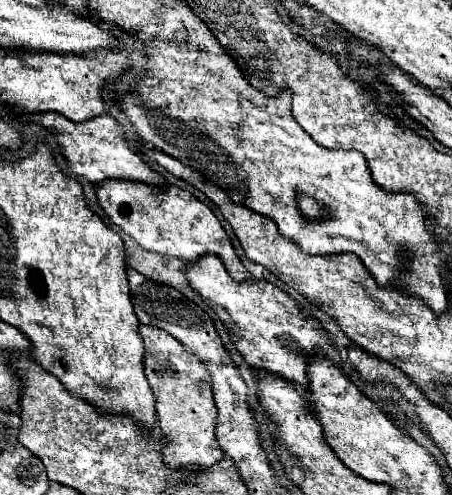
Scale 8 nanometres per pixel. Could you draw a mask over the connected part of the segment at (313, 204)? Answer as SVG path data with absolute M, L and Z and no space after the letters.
M298 194L298 202L303 214L308 218L322 218L324 214L328 214L316 200L304 194Z

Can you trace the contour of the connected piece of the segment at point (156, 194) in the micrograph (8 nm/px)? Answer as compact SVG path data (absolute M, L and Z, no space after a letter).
M106 180L98 188L98 200L110 220L120 226L128 236L132 236L144 250L176 256L184 262L196 262L206 254L216 254L228 274L236 282L250 280L250 272L242 266L226 230L220 226L214 212L188 190L178 186L156 188L142 182L126 182L126 180Z

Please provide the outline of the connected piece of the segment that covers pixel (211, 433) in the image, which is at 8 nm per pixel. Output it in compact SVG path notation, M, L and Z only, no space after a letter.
M140 324L140 336L144 340L144 372L150 388L156 396L158 428L166 436L168 444L162 448L162 456L168 466L202 466L210 468L220 462L226 454L220 450L216 440L216 408L210 390L210 372L194 354L190 354L174 336L160 328Z

